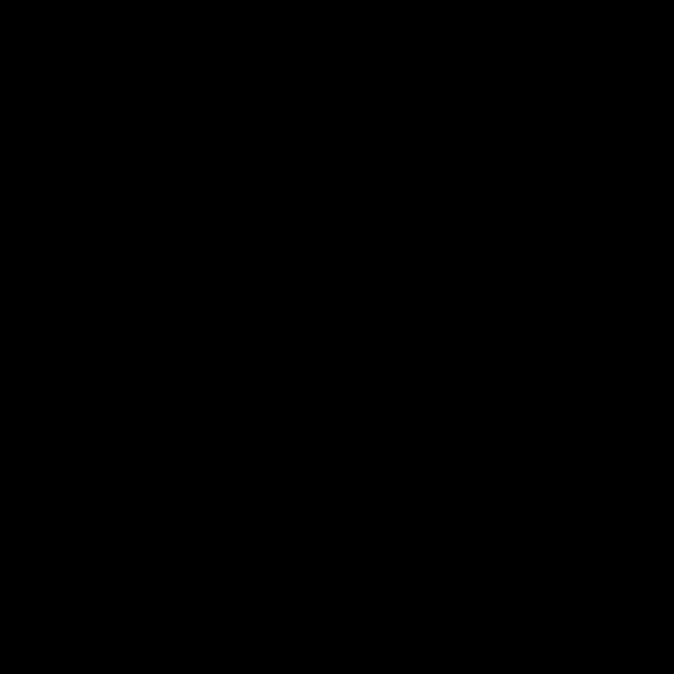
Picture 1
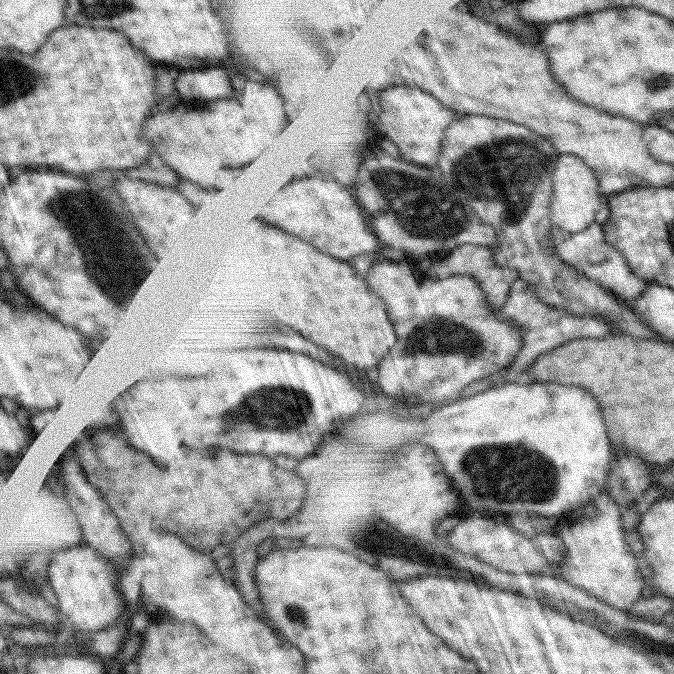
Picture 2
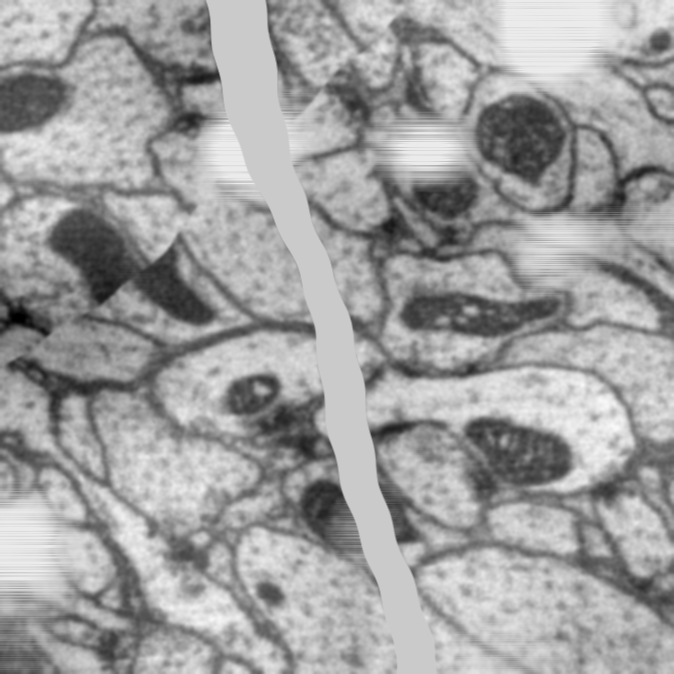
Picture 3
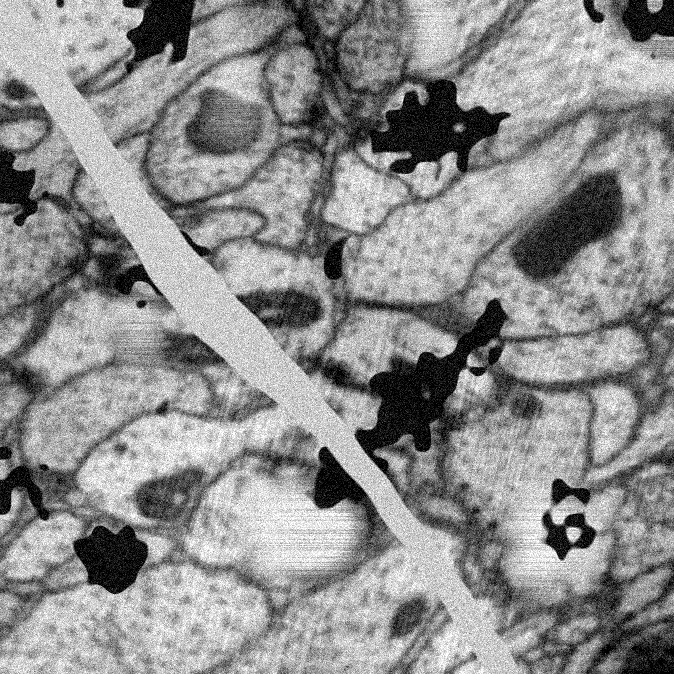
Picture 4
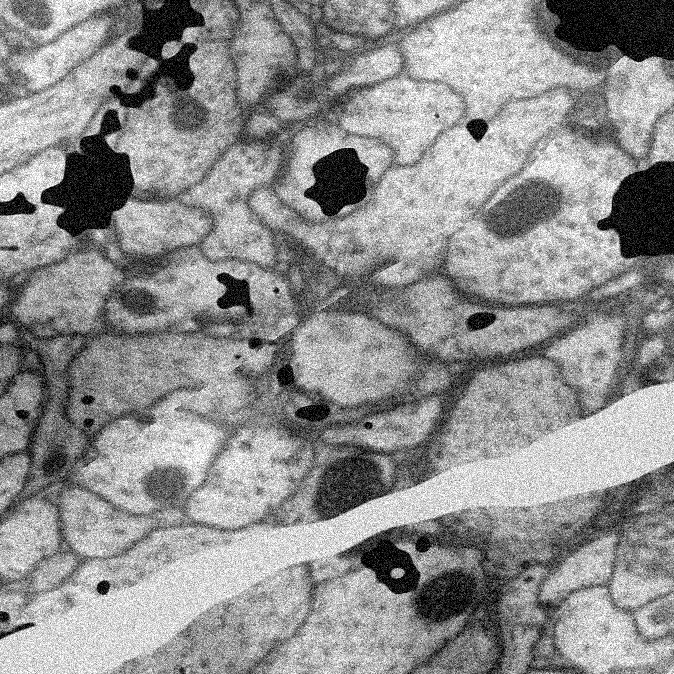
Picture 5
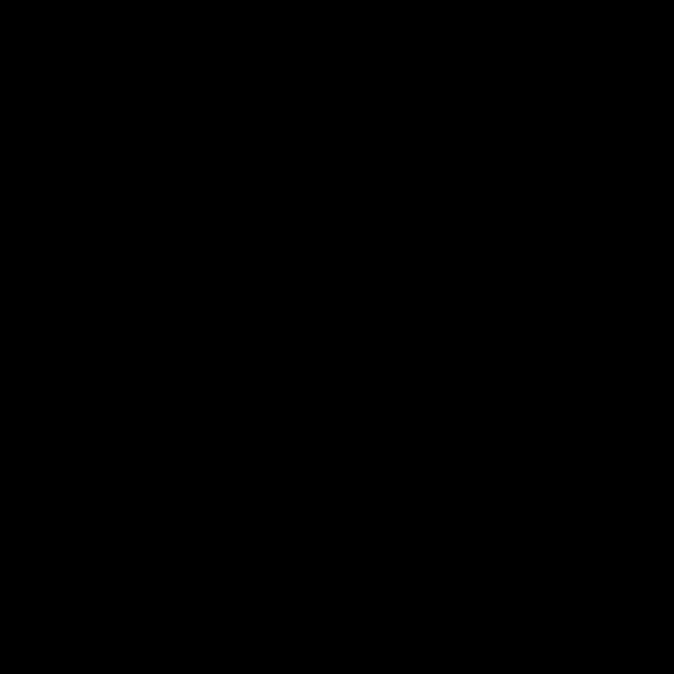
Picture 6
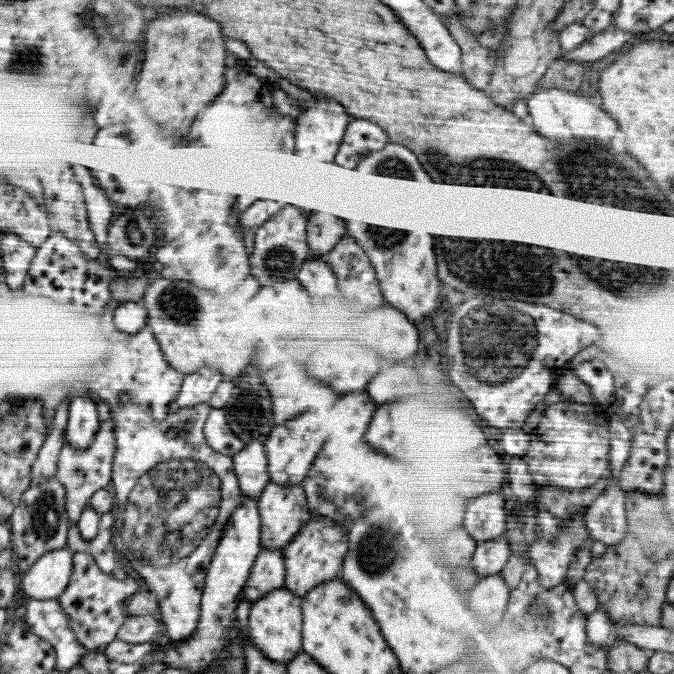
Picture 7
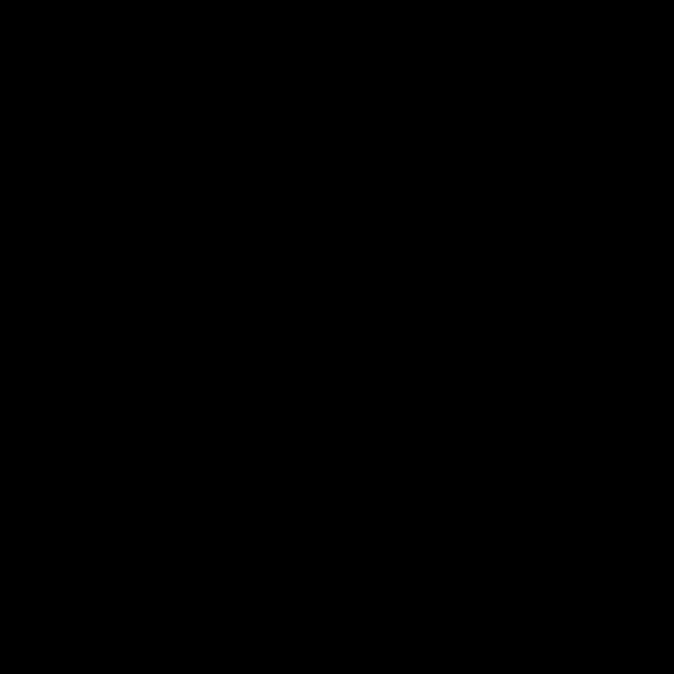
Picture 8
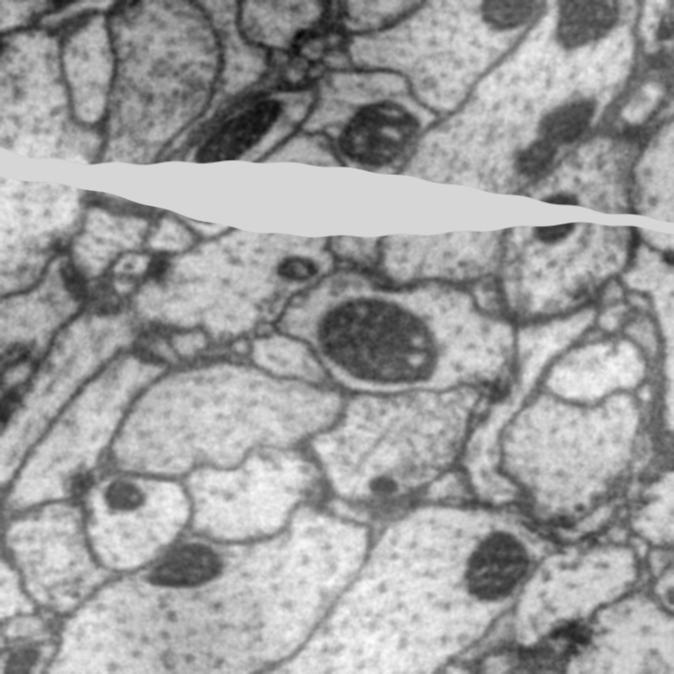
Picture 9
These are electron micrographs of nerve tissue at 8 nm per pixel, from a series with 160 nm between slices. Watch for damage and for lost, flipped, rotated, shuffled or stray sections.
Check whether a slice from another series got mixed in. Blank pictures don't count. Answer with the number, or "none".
7

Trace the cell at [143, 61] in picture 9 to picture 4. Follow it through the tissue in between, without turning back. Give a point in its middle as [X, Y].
[244, 127]

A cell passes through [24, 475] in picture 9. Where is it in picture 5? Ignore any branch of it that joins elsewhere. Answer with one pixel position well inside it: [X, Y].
[187, 292]

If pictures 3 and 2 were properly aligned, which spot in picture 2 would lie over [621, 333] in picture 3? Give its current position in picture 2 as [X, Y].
[595, 345]

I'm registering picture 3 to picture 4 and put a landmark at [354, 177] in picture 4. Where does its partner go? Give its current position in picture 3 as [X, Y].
[374, 165]

